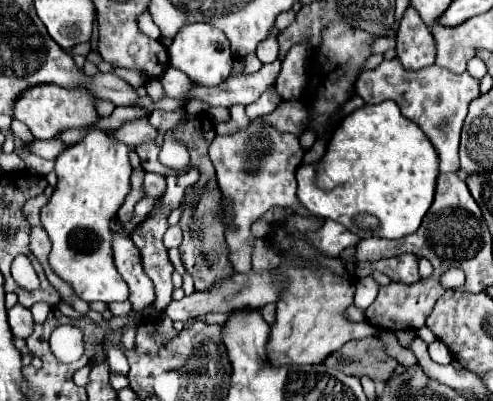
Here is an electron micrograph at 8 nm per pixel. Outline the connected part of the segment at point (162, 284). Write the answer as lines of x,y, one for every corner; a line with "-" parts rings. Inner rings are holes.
159,211
159,215
151,215
151,219
139,223
135,235
131,235
133,243
141,253
143,269
147,271
149,279
155,285
153,309
159,313
159,317
163,317
163,307
171,303
171,293
173,293
173,283
171,283
173,265
163,245
163,233
169,227
167,217
169,211

